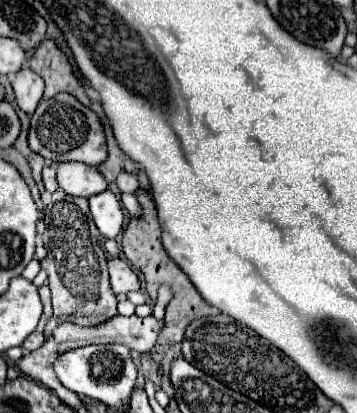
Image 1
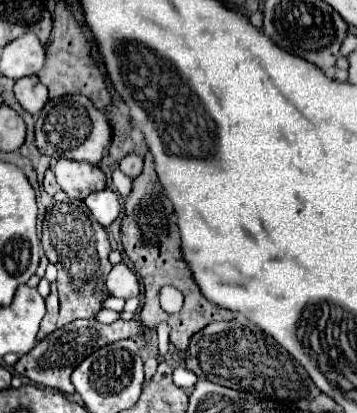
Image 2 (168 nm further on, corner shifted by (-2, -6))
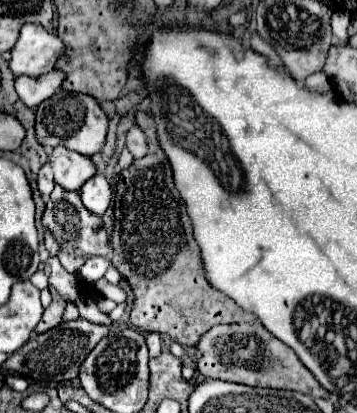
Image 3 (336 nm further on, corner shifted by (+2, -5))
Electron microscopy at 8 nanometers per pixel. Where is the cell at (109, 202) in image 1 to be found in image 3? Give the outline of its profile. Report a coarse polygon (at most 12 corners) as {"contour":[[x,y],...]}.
{"contour":[[98,172],[80,188],[84,206],[102,216],[112,202],[112,186]]}

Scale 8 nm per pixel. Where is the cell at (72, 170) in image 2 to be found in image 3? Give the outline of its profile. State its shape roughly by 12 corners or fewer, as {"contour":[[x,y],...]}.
{"contour":[[56,146],[50,154],[54,180],[66,190],[96,174],[94,162]]}

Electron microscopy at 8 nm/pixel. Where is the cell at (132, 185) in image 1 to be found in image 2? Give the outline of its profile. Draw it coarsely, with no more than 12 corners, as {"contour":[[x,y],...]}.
{"contour":[[136,153],[120,161],[120,171],[130,179],[142,173],[142,159]]}

